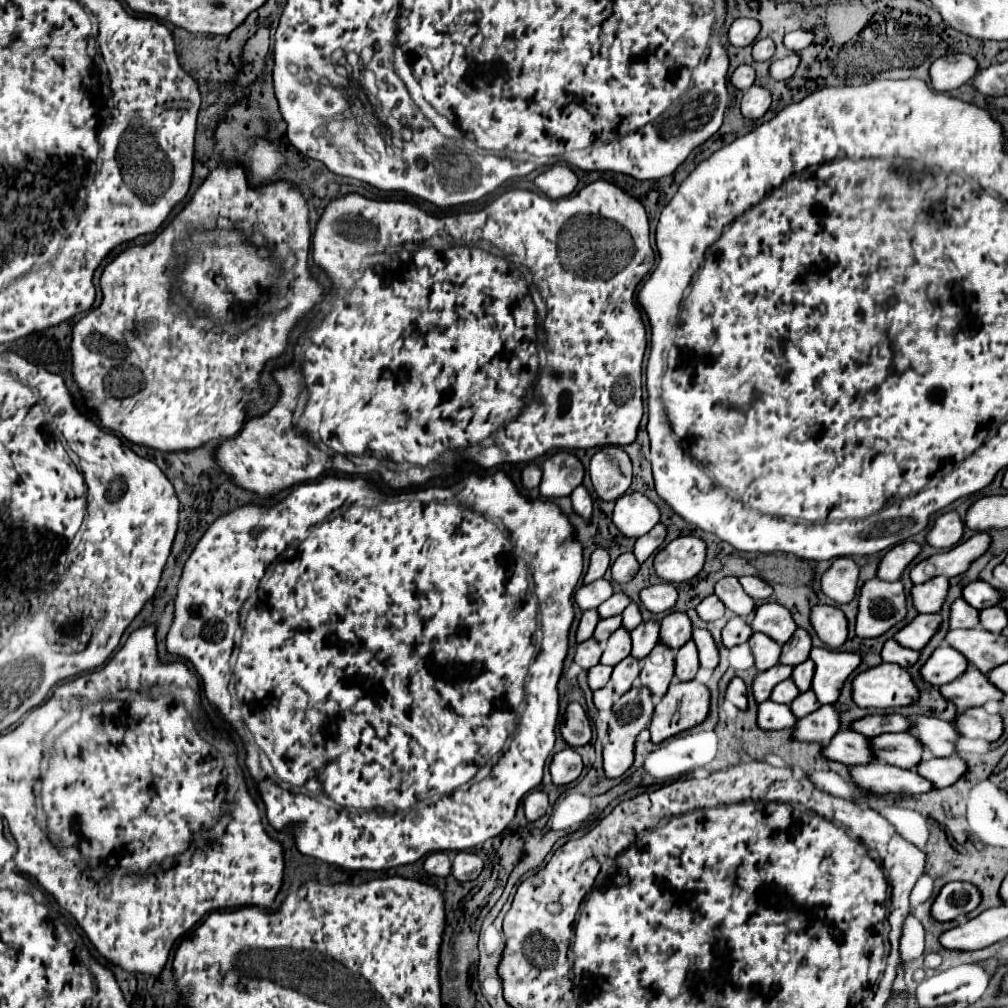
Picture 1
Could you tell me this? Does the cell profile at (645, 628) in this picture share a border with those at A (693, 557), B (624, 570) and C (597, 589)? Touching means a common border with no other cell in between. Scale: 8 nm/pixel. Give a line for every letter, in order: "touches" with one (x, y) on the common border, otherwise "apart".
A: apart
B: apart
C: apart

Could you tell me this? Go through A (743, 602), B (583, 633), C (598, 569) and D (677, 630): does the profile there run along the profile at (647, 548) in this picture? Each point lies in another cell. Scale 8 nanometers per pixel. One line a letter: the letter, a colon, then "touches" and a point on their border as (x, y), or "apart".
A: apart
B: apart
C: apart
D: apart

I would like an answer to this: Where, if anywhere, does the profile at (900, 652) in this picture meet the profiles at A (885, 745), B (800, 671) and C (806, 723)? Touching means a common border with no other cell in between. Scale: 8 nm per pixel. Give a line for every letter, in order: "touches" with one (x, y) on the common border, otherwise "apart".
A: apart
B: apart
C: apart

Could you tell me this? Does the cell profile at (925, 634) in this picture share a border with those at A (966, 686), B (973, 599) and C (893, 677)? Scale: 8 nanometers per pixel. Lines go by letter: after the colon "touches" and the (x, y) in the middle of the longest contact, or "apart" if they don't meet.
A: apart
B: apart
C: apart

